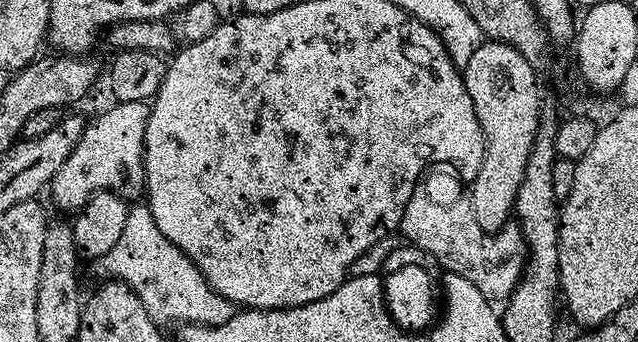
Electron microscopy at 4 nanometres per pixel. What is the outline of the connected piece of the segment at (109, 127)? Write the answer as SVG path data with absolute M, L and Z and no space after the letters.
M122 101L113 106L113 109L106 110L97 121L89 120L85 124L78 143L70 151L70 157L53 175L50 194L52 193L52 201L58 208L79 211L96 193L117 193L125 199L136 199L132 197L144 193L144 136L149 106L142 101Z

